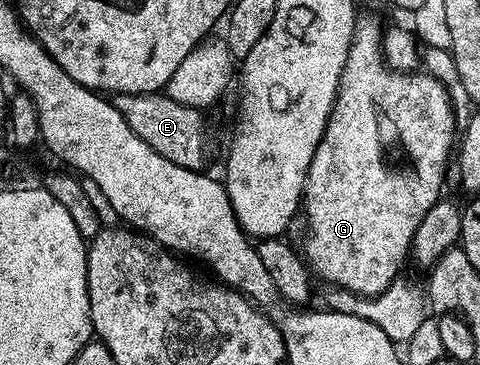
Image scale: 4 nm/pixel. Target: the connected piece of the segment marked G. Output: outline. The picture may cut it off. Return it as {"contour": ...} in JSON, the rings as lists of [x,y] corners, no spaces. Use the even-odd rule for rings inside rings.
{"contour":[[[360,20],[356,24],[355,38],[351,41],[349,55],[345,59],[345,67],[341,71],[339,93],[335,97],[335,105],[331,109],[324,137],[317,143],[316,154],[313,155],[312,163],[308,168],[307,181],[303,189],[301,202],[302,212],[307,212],[307,242],[304,243],[303,247],[301,246],[301,249],[305,254],[305,261],[310,272],[316,278],[319,276],[321,280],[328,281],[328,286],[336,289],[348,289],[349,292],[355,293],[358,297],[378,296],[379,293],[386,291],[395,279],[404,272],[402,271],[403,260],[405,262],[408,260],[413,235],[417,231],[417,227],[421,227],[421,219],[425,219],[425,215],[429,215],[429,209],[433,207],[433,203],[441,200],[442,193],[439,192],[444,192],[447,166],[452,160],[453,146],[457,141],[455,109],[446,86],[426,71],[399,72],[391,69],[383,58],[383,36],[384,30],[379,29],[379,25],[375,21]],[[379,155],[415,155],[417,157],[417,169],[409,169],[409,171],[401,171],[401,173],[395,171],[393,173],[383,165],[383,159]]]}

